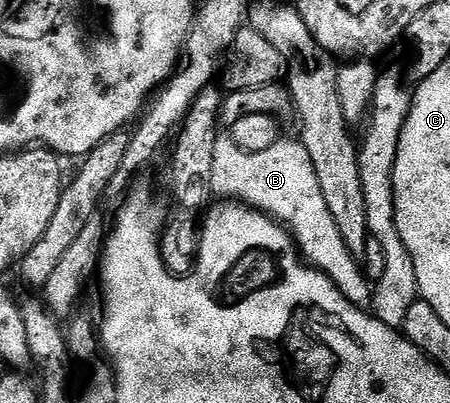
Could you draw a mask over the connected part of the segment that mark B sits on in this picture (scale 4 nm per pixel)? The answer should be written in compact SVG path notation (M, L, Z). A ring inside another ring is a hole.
M230 135L217 138L217 147L213 147L213 183L212 194L219 199L234 199L236 202L258 209L266 213L272 221L279 222L291 234L295 248L299 250L304 262L312 269L319 269L349 299L349 303L360 307L370 306L371 289L360 262L352 256L341 239L341 231L337 231L337 223L333 223L333 215L329 215L329 207L325 207L325 199L321 199L321 183L317 183L317 171L313 171L313 159L309 159L309 151L305 151L302 141L298 139L280 139L269 147L269 151L241 151L237 143L233 143Z

